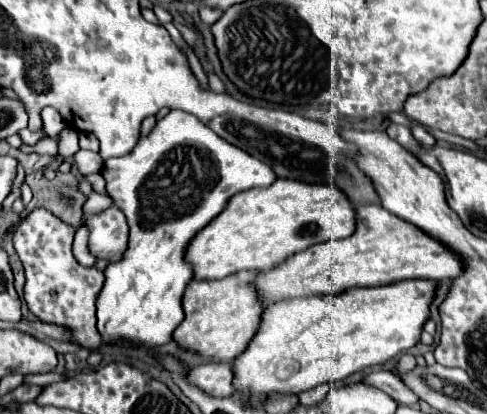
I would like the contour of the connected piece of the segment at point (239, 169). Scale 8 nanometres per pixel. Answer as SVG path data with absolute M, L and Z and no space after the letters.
M170 111L164 119L160 119L156 123L156 127L152 129L152 133L148 137L142 137L136 147L122 155L122 157L110 157L104 161L102 165L102 171L100 171L106 179L106 191L110 193L110 197L114 199L114 205L118 209L122 209L122 213L126 215L128 219L128 227L130 227L130 241L128 241L128 249L124 253L124 259L122 263L114 263L114 265L108 265L106 267L106 283L98 295L98 331L104 335L104 339L108 343L116 343L118 339L122 341L132 341L132 343L142 343L146 347L160 347L160 345L166 345L172 341L172 333L174 329L182 323L184 319L184 311L182 311L182 295L184 295L184 289L188 285L188 281L194 277L194 271L192 271L192 265L186 261L186 249L190 245L190 241L196 237L196 233L206 227L228 203L228 199L240 191L248 191L248 189L254 189L254 187L268 187L276 181L276 175L274 175L274 169L272 167L266 167L266 163L262 163L260 159L254 159L252 155L248 155L246 151L226 143L222 137L218 137L212 129L204 127L202 121L198 121L194 115L188 115L186 111Z

